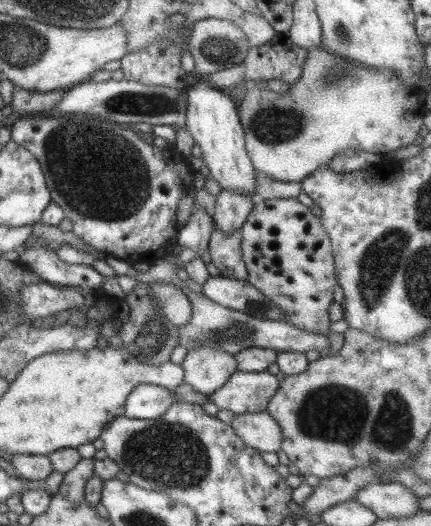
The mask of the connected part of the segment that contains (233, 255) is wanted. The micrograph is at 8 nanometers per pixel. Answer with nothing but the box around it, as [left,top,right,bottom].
[208,221,247,280]

